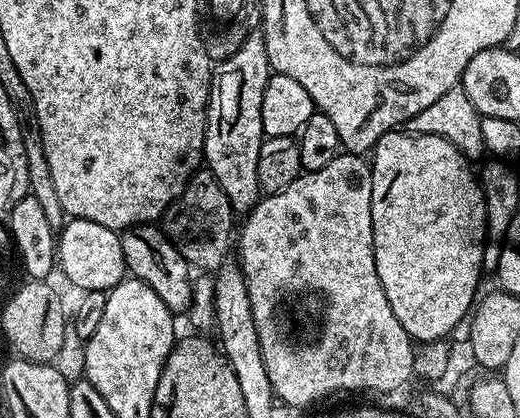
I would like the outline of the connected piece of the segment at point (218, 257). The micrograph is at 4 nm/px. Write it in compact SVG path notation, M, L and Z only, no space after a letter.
M203 167L192 175L183 194L167 208L161 228L188 265L199 271L218 271L224 268L227 252L230 249L232 252L233 234L237 229L235 220L237 214L231 208L229 195L225 195L210 169Z

